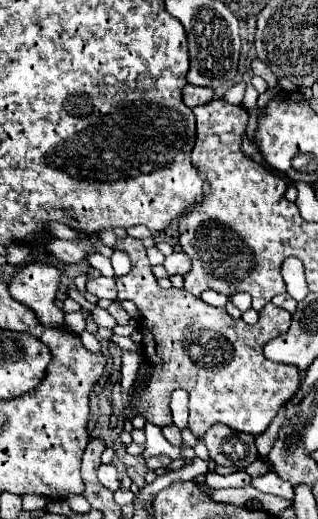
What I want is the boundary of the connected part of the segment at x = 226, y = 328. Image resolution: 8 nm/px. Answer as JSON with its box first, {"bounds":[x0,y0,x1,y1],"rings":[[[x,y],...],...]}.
{"bounds":[112,236,300,438],"rings":[[[132,236],[118,238],[118,242],[112,250],[126,252],[132,262],[130,272],[116,278],[118,300],[132,300],[142,314],[142,324],[140,324],[142,348],[144,348],[142,354],[144,354],[146,364],[150,366],[150,372],[140,374],[138,380],[134,382],[132,400],[124,408],[124,420],[132,420],[134,416],[142,414],[146,418],[146,422],[152,422],[160,428],[172,424],[169,407],[172,390],[184,388],[190,394],[190,430],[194,436],[202,438],[204,432],[214,424],[224,424],[232,430],[248,432],[254,436],[262,434],[270,426],[274,416],[278,414],[278,408],[286,400],[290,400],[298,392],[298,386],[300,386],[300,374],[298,374],[296,366],[270,362],[262,354],[262,348],[266,342],[270,342],[272,338],[278,338],[280,334],[284,334],[290,328],[292,314],[274,306],[272,302],[268,302],[260,310],[260,320],[254,326],[246,324],[242,318],[232,320],[224,308],[214,308],[214,306],[202,302],[200,298],[192,296],[186,290],[178,290],[178,288],[162,290],[158,286],[154,274],[150,272],[150,264],[148,264],[146,248],[144,248],[142,240],[136,240]]]}

